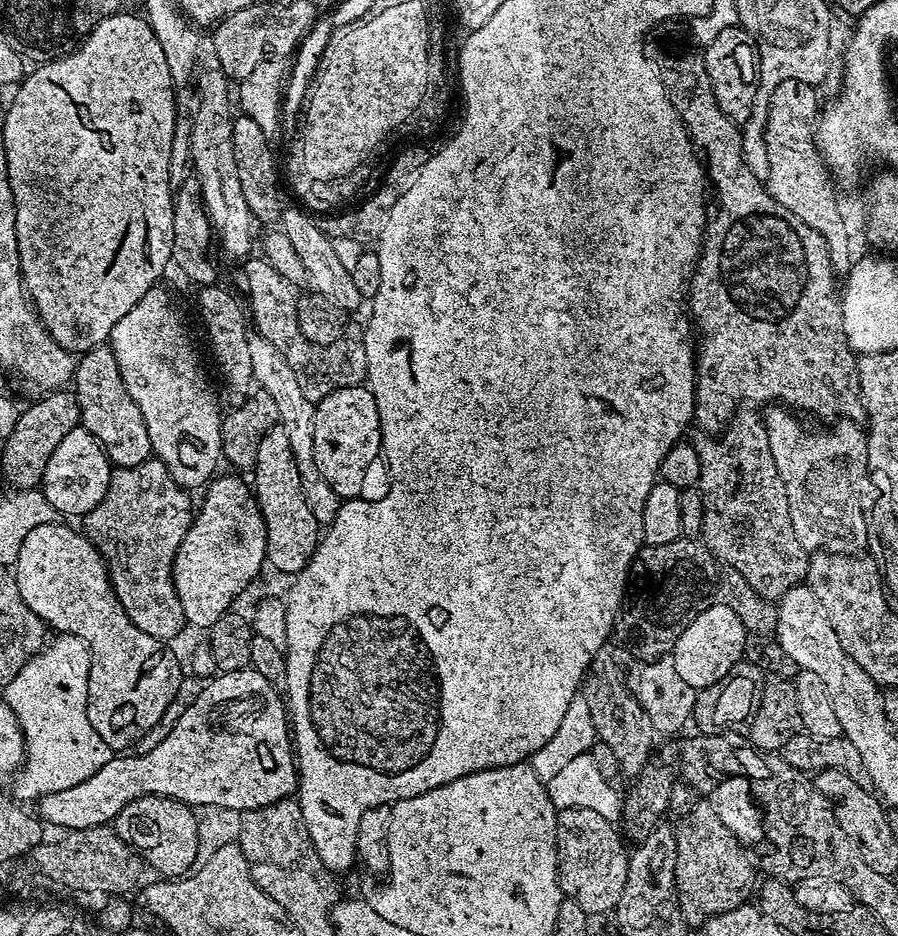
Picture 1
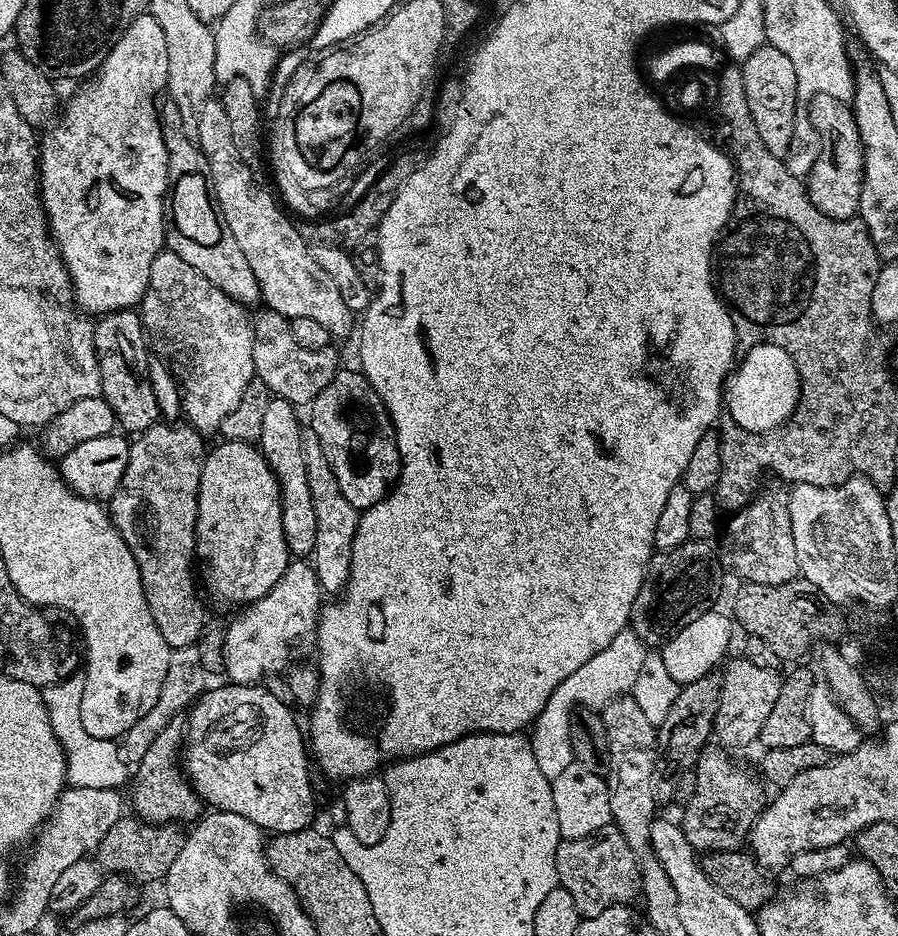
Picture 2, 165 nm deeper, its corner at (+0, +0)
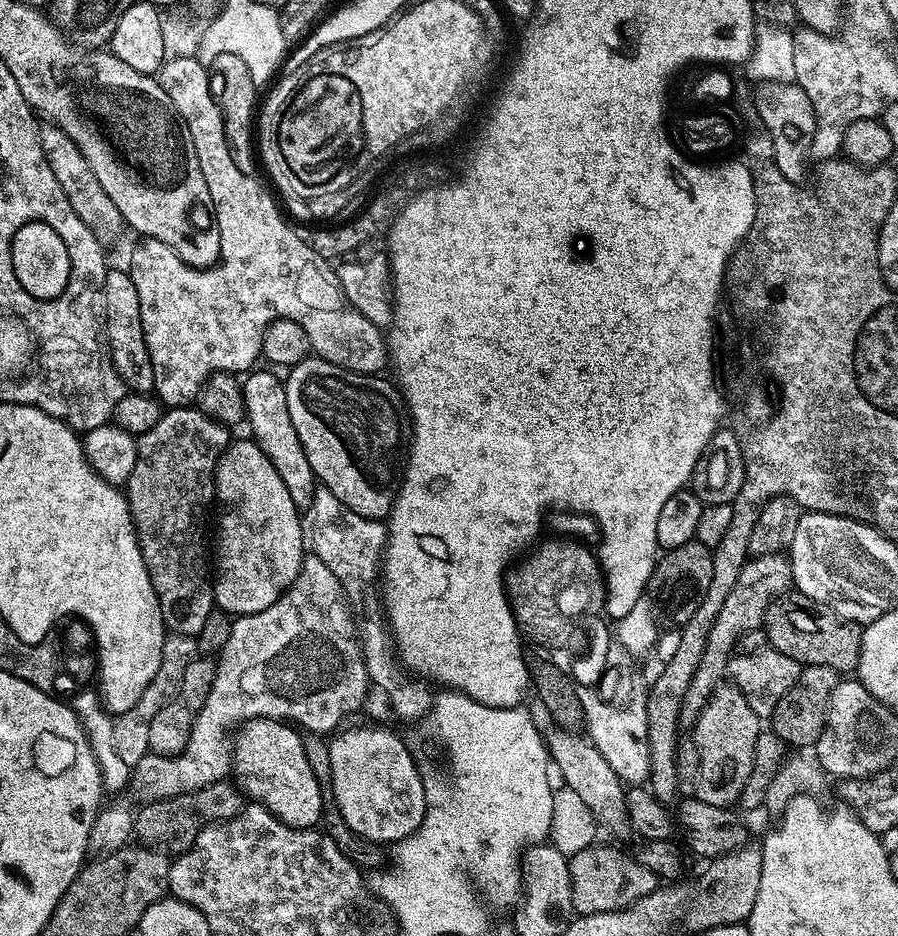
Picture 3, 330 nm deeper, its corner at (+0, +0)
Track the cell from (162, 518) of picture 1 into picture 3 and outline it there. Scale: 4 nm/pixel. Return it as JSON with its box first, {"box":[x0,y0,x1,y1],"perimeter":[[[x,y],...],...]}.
{"box":[126,406,228,636],"perimeter":[[[172,406],[136,441],[138,458],[126,485],[132,524],[136,527],[142,562],[146,562],[154,594],[160,603],[165,629],[178,636],[199,636],[206,618],[214,611],[214,572],[210,567],[210,548],[204,545],[204,527],[208,524],[208,507],[211,504],[213,507],[216,500],[216,467],[220,455],[228,449],[228,432],[225,425],[201,412],[199,407]]]}

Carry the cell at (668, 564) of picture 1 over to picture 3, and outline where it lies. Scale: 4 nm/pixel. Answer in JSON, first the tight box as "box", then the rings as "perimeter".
{"box":[646,539,712,626],"perimeter":[[[695,539],[677,548],[667,549],[659,557],[646,593],[655,608],[657,621],[664,626],[665,624],[683,626],[686,622],[690,622],[694,610],[702,606],[702,598],[706,598],[706,590],[710,590],[711,573],[712,549],[702,546]]]}

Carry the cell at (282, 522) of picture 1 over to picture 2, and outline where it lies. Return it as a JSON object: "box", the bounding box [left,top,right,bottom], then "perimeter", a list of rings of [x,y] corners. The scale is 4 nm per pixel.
{"box":[258,399,317,558],"perimeter":[[[269,399],[266,410],[262,410],[262,434],[258,447],[270,470],[280,483],[280,505],[282,506],[282,530],[286,534],[286,546],[296,558],[311,557],[314,540],[317,537],[317,519],[314,516],[313,501],[306,483],[305,462],[301,457],[302,425],[296,417],[297,405],[289,400]]]}

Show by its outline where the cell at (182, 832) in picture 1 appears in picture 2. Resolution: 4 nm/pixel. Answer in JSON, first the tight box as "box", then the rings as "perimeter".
{"box":[130,718,206,826],"perimeter":[[[177,718],[171,720],[166,726],[166,730],[162,730],[158,734],[158,738],[154,738],[153,744],[146,750],[146,754],[142,757],[142,762],[135,765],[133,774],[130,776],[130,784],[132,780],[132,800],[130,796],[130,808],[139,819],[145,820],[148,824],[175,824],[177,826],[191,826],[205,815],[206,805],[200,796],[193,790],[191,784],[188,783],[187,776],[184,775],[182,767],[182,749],[184,746],[184,737],[186,735],[186,724],[183,719]]]}

